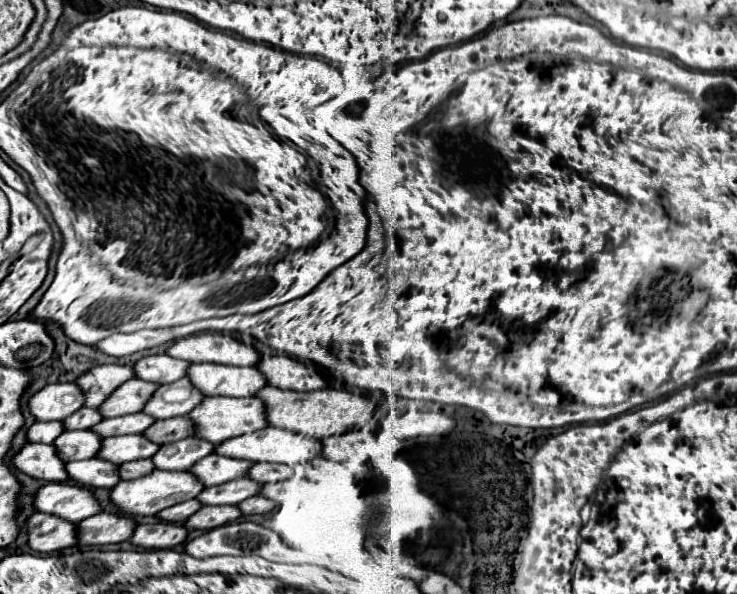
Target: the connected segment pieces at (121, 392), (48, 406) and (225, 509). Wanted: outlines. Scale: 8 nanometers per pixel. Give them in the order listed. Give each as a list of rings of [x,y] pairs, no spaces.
[[[138,378],[124,382],[122,386],[118,386],[118,390],[114,390],[114,394],[110,394],[110,398],[106,398],[106,402],[102,402],[104,418],[142,412],[144,404],[148,402],[148,398],[154,394],[156,388],[158,388],[156,384]]]
[[[46,384],[28,398],[28,410],[36,420],[62,420],[84,406],[84,394],[74,384]]]
[[[202,506],[202,510],[194,512],[186,522],[182,524],[186,530],[212,530],[222,524],[230,524],[238,520],[242,514],[236,506]]]

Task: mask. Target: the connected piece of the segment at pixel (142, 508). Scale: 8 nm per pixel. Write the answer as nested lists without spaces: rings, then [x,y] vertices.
[[[154,470],[142,478],[136,480],[122,480],[118,486],[110,488],[110,502],[122,512],[130,516],[152,516],[168,506],[174,506],[178,502],[196,498],[204,486],[188,472],[162,472]]]

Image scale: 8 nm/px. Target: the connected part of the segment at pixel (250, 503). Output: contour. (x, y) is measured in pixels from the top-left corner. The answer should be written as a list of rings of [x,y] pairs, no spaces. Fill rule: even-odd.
[[[254,496],[254,498],[248,498],[246,502],[240,502],[238,508],[242,510],[242,514],[264,514],[264,512],[270,512],[276,504],[264,496]]]

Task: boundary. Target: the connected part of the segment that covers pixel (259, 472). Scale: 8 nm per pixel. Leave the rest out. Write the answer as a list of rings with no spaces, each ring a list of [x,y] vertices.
[[[252,464],[250,470],[246,472],[246,476],[258,484],[264,484],[264,482],[280,482],[280,480],[286,480],[290,478],[290,466],[284,466],[284,464]]]

